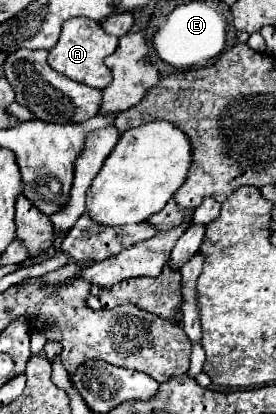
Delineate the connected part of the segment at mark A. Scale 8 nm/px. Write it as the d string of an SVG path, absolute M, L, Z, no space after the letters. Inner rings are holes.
M71 18L63 24L59 42L49 52L49 64L57 72L83 82L91 88L103 90L111 82L111 70L105 66L105 58L115 52L119 38L107 34L103 26L91 18Z

